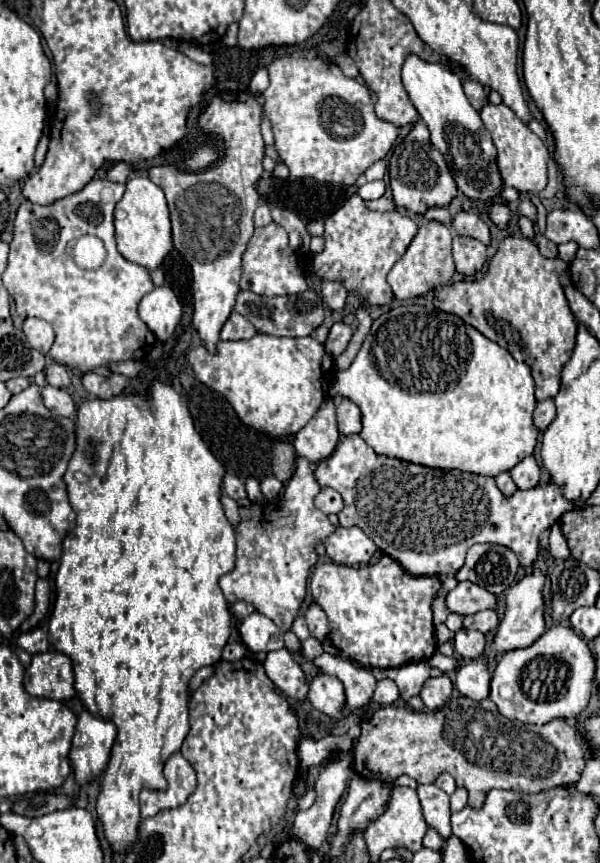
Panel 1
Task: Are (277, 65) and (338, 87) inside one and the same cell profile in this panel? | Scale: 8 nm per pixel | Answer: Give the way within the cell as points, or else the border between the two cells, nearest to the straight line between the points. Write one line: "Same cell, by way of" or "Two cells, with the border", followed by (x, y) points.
Same cell, by way of (310, 66)

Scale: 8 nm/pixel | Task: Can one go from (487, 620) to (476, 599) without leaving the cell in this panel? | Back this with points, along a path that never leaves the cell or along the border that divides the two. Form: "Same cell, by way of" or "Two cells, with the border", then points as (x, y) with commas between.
Two cells, with the border (463, 617), (476, 614), (476, 612), (481, 612), (482, 610), (497, 609)

